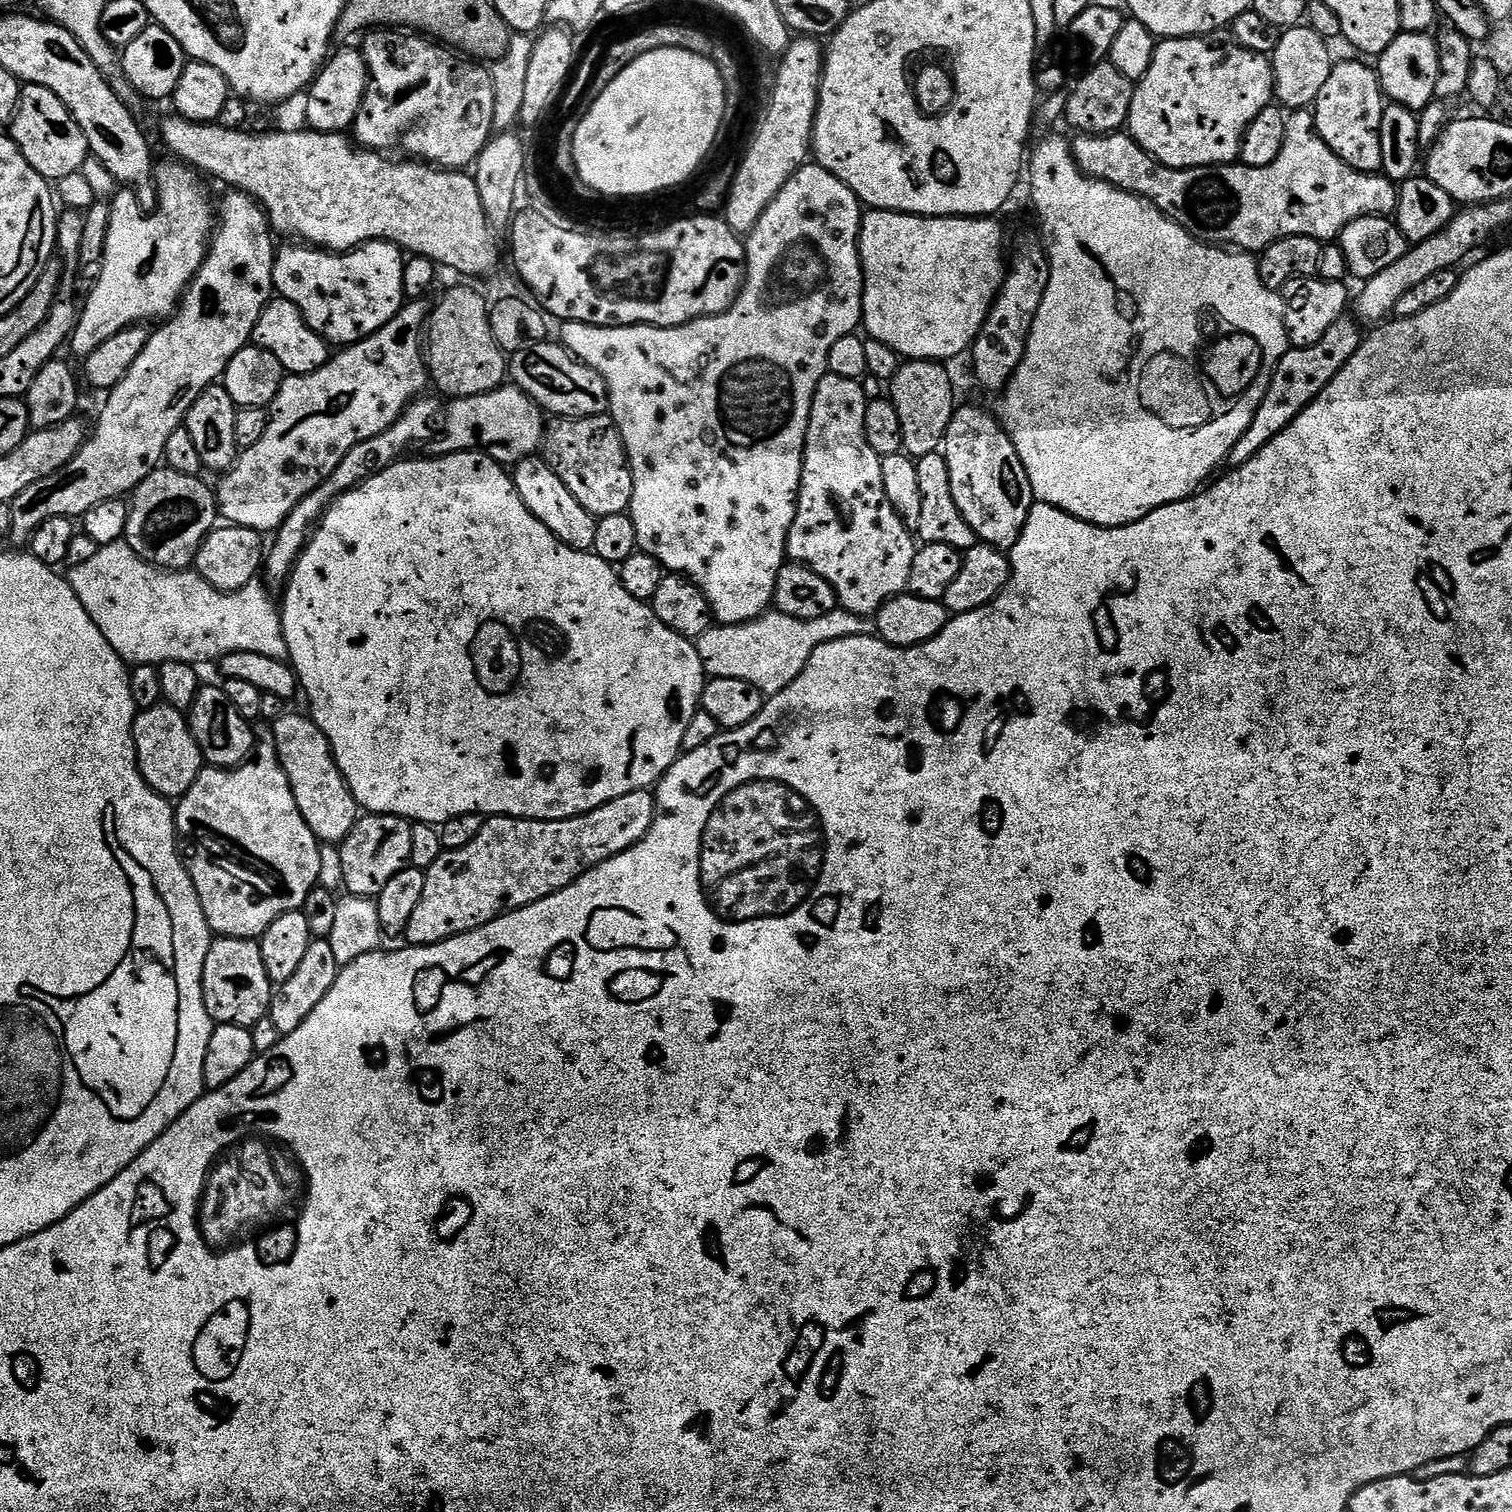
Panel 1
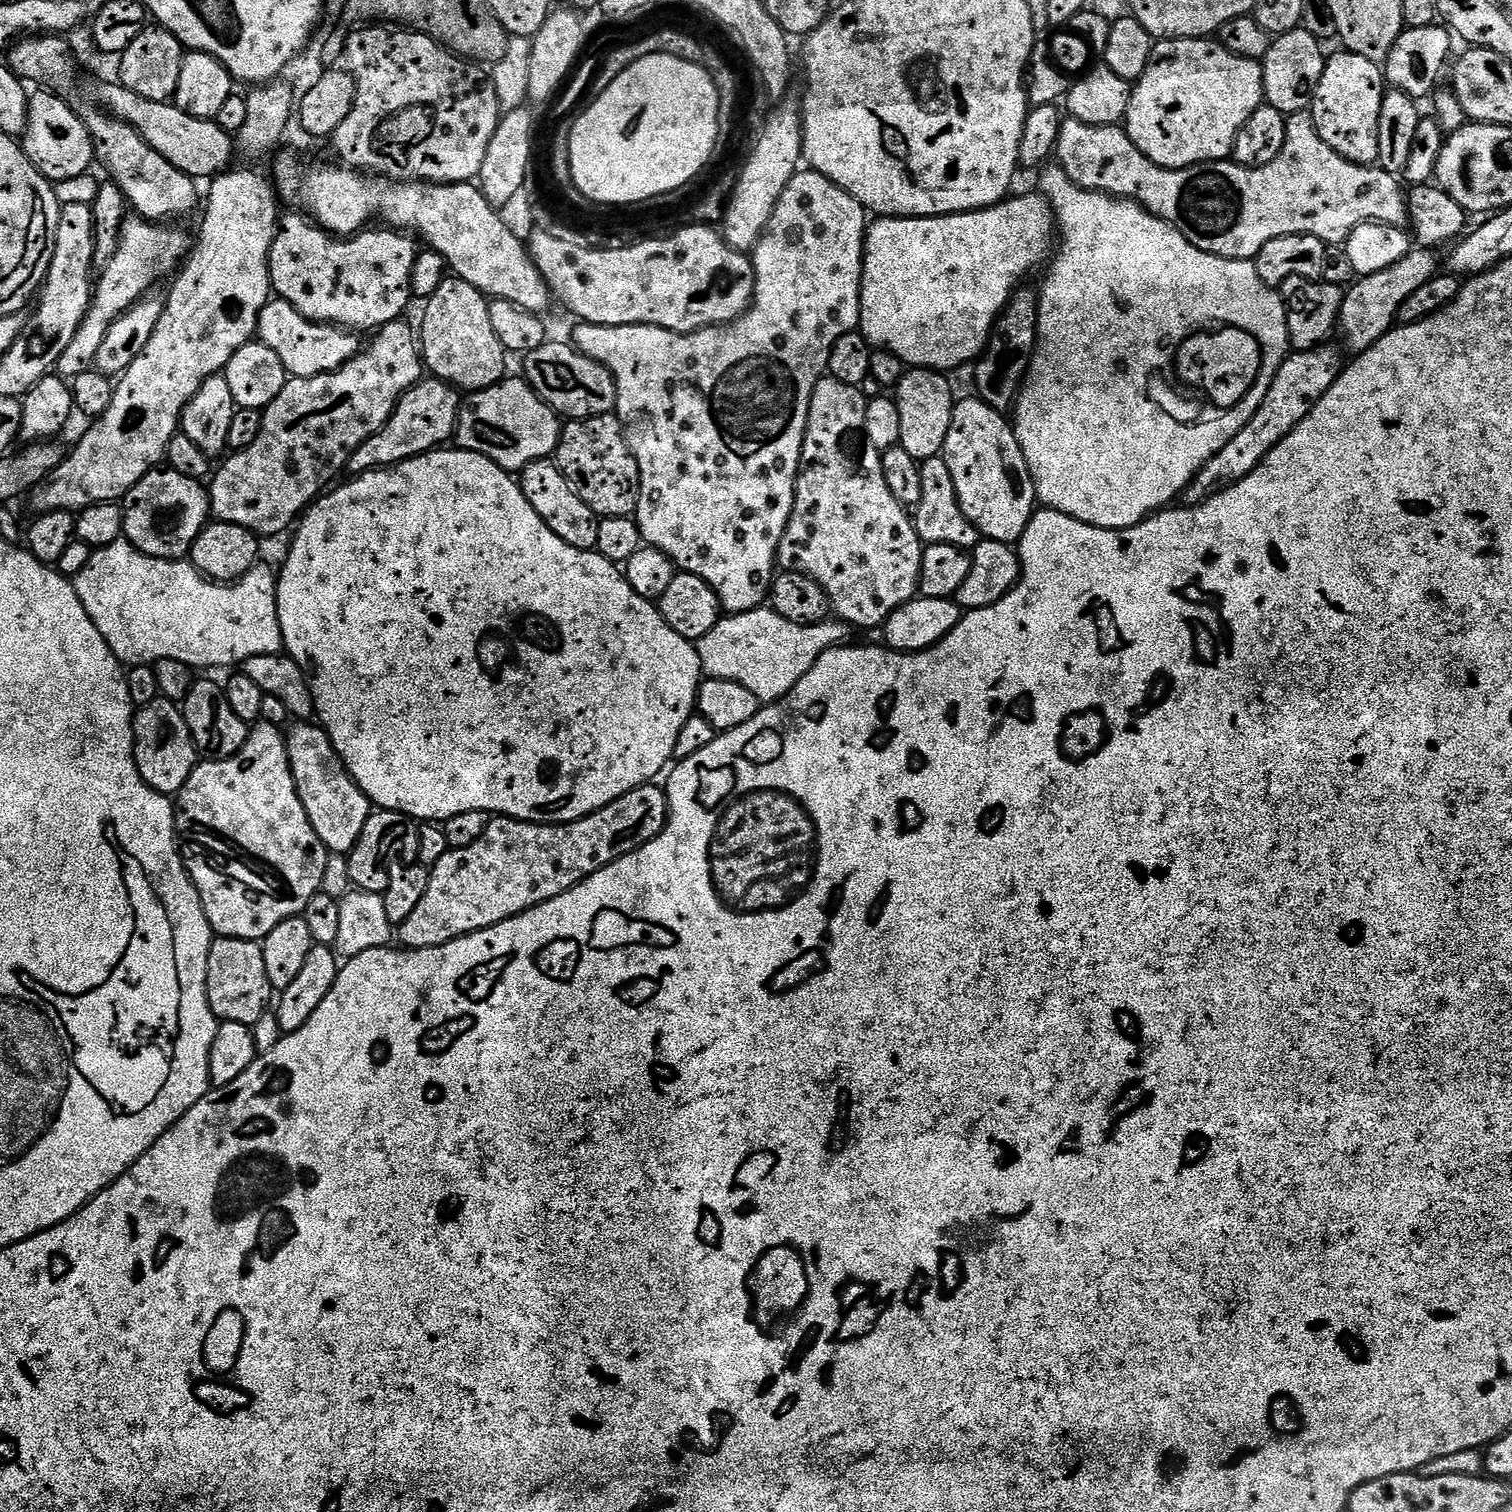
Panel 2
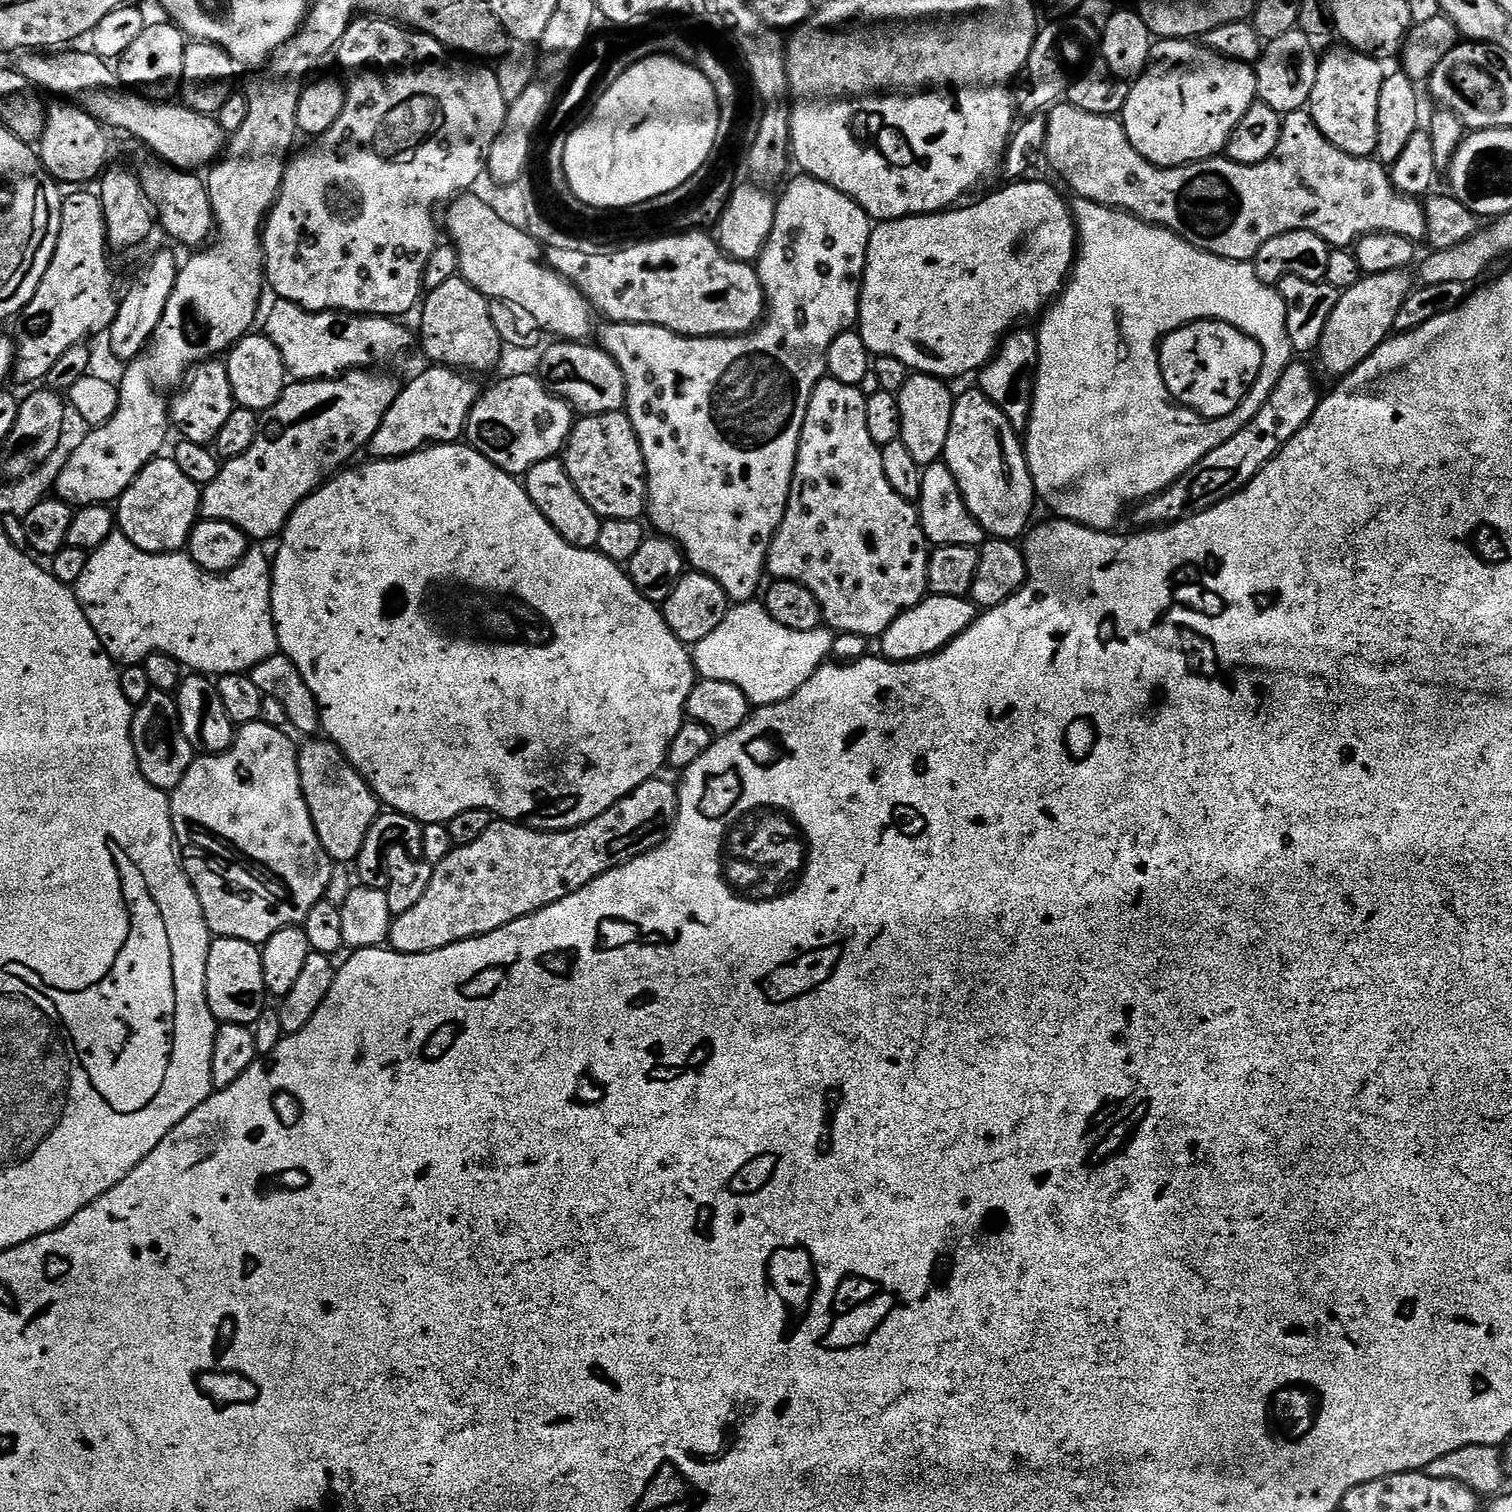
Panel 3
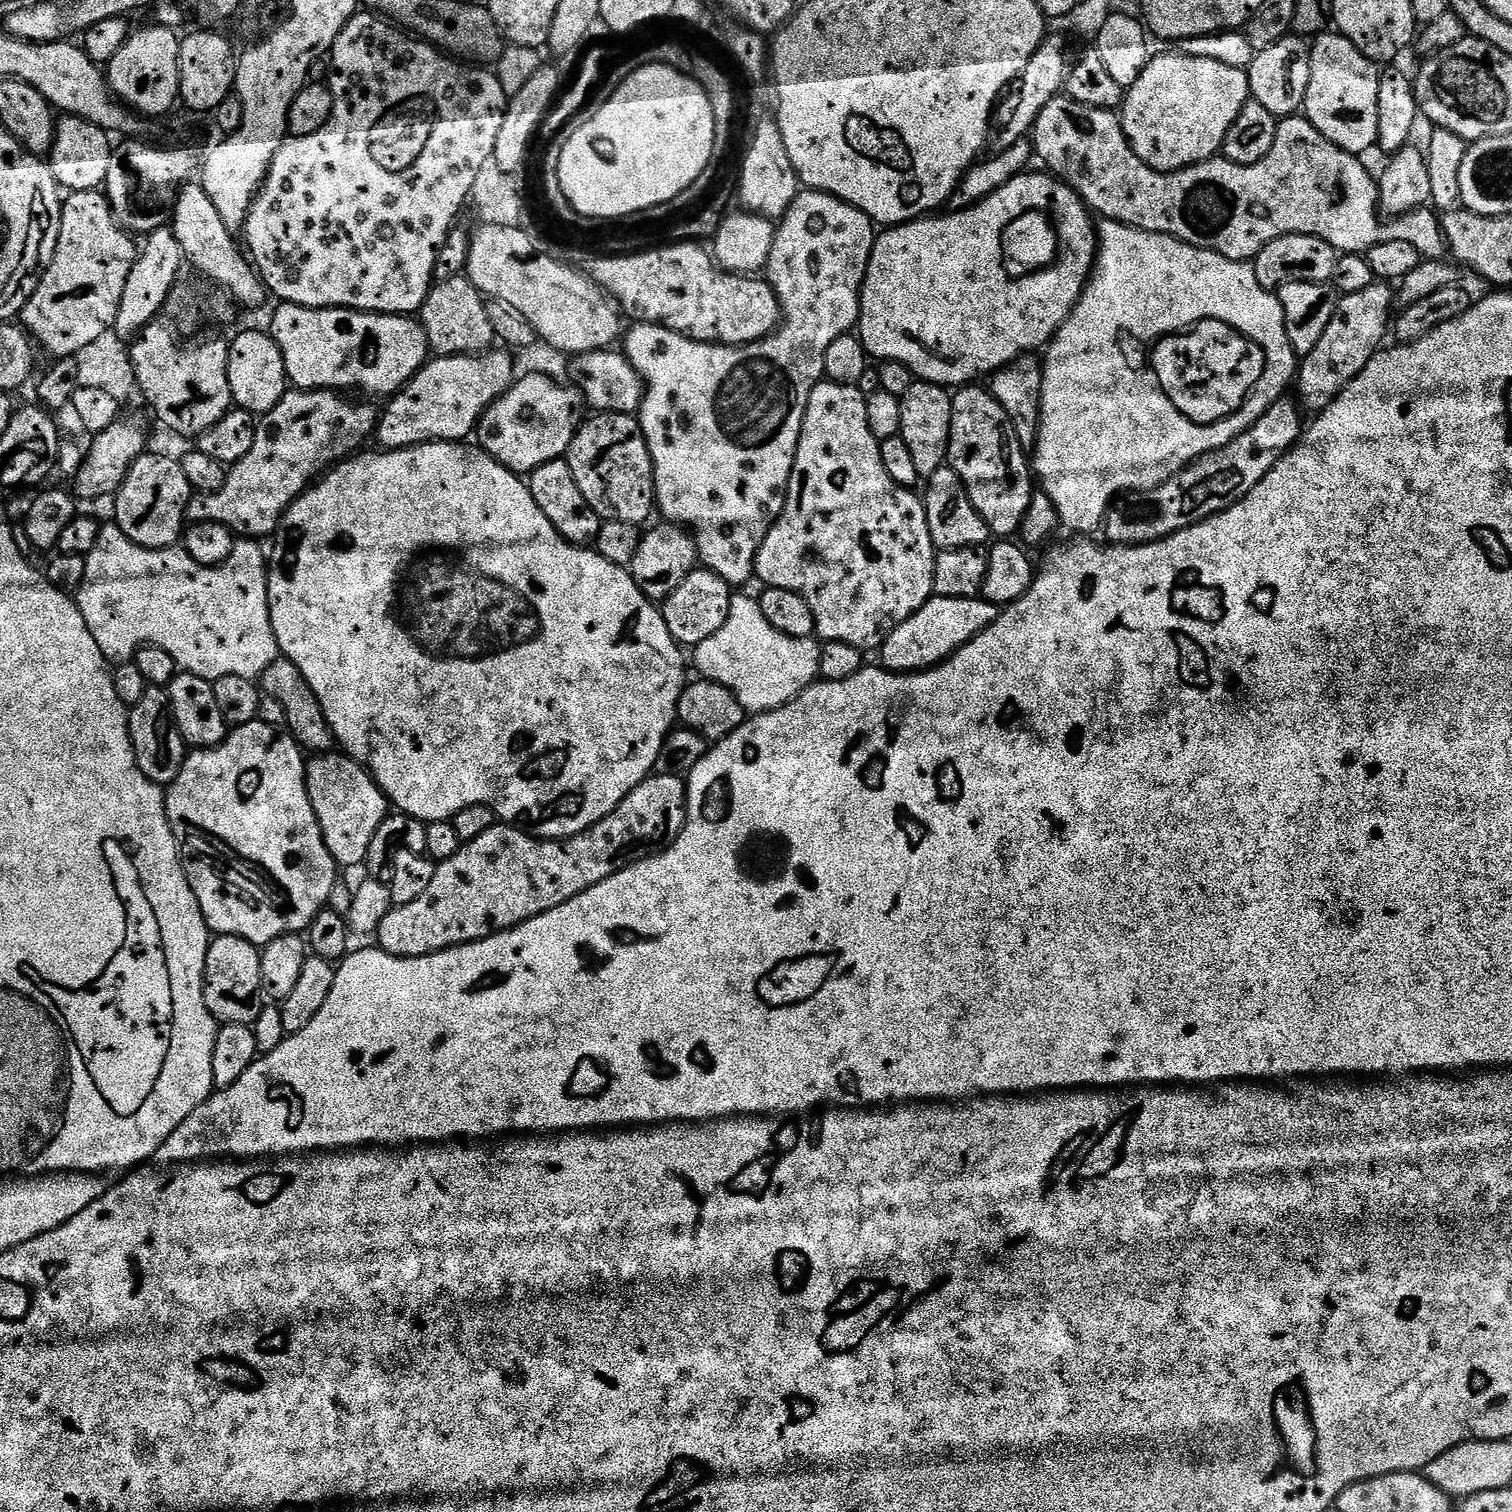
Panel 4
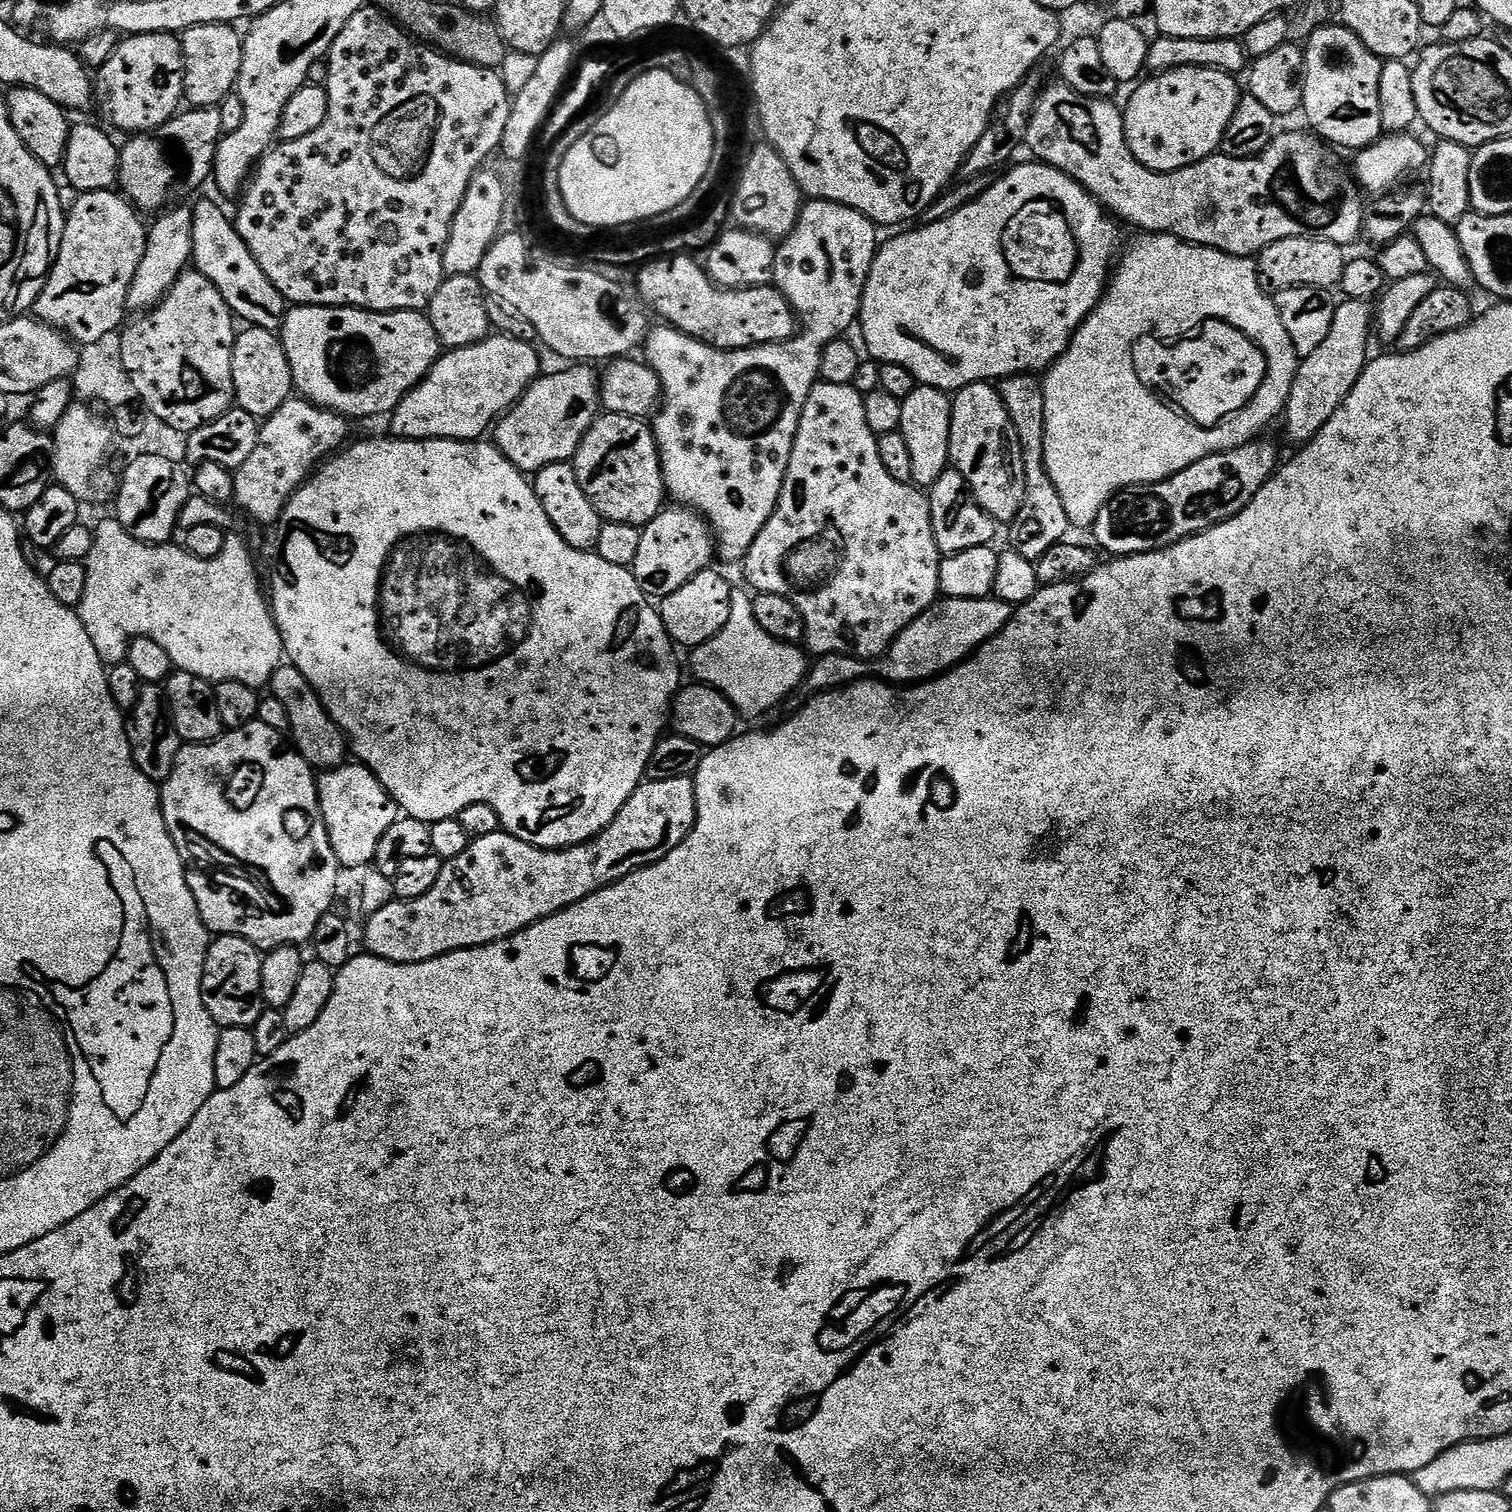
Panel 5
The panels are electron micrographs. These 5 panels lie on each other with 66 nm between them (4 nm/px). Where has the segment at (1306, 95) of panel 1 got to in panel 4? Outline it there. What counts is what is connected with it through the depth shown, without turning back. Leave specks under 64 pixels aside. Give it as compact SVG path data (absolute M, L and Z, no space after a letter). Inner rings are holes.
M1295 34L1274 42L1274 46L1259 49L1254 62L1246 70L1251 99L1266 106L1266 110L1278 118L1297 115L1303 109L1306 90L1310 86L1311 66L1309 41Z

